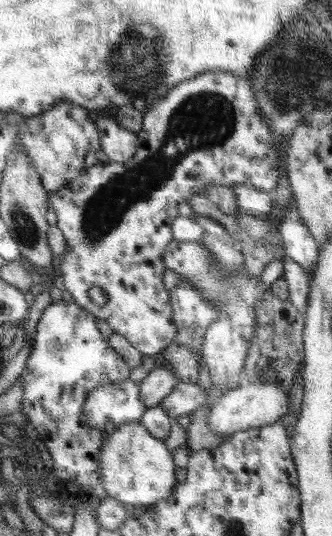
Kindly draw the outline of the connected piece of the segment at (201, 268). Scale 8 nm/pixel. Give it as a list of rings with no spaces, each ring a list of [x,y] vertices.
[[[172,240],[164,252],[164,265],[166,265],[166,270],[174,271],[179,276],[182,276],[184,280],[188,280],[204,298],[206,298],[206,303],[208,305],[213,305],[217,312],[217,318],[212,322],[210,328],[204,334],[204,339],[201,347],[201,354],[203,356],[206,366],[210,369],[210,378],[212,383],[217,388],[229,388],[234,390],[243,383],[243,369],[244,362],[246,362],[246,356],[248,356],[248,350],[250,350],[251,341],[256,333],[257,328],[257,307],[263,304],[262,298],[264,298],[264,292],[271,288],[271,284],[283,275],[283,263],[280,260],[275,260],[274,262],[266,264],[262,273],[258,277],[250,277],[248,271],[245,268],[240,269],[240,271],[228,271],[224,272],[224,269],[218,265],[218,261],[214,259],[212,251],[208,251],[204,247],[204,243],[200,241],[177,241]]]

